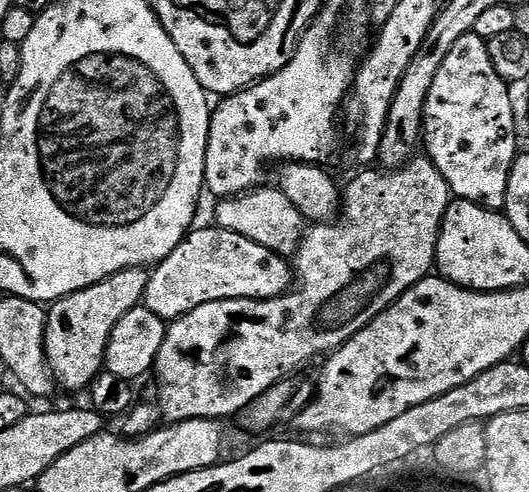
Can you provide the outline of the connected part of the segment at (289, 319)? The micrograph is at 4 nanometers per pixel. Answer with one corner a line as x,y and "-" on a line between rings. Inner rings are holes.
417,154
404,165
403,168
391,170
364,170
360,177
342,192
342,218
335,223
318,224
311,230
305,231
304,239
300,247
294,253
294,280
295,287
284,295
273,300
223,300
222,302
206,302
194,310
190,310
185,316
179,316
177,320
167,325
167,332
162,342
160,353
157,354
154,367
156,374
156,397
159,415
165,421
177,424
183,420
220,420
224,416
232,416
243,413
249,404
270,390
276,384
287,381
291,372
299,370
303,364
311,362
315,356
323,357
331,354
348,341
354,334
358,334
368,323
381,316
389,306
403,294
413,288
419,280
433,271
436,263
436,239
440,236
440,222
443,220
450,203
450,193
446,178
434,166
434,162
427,155

